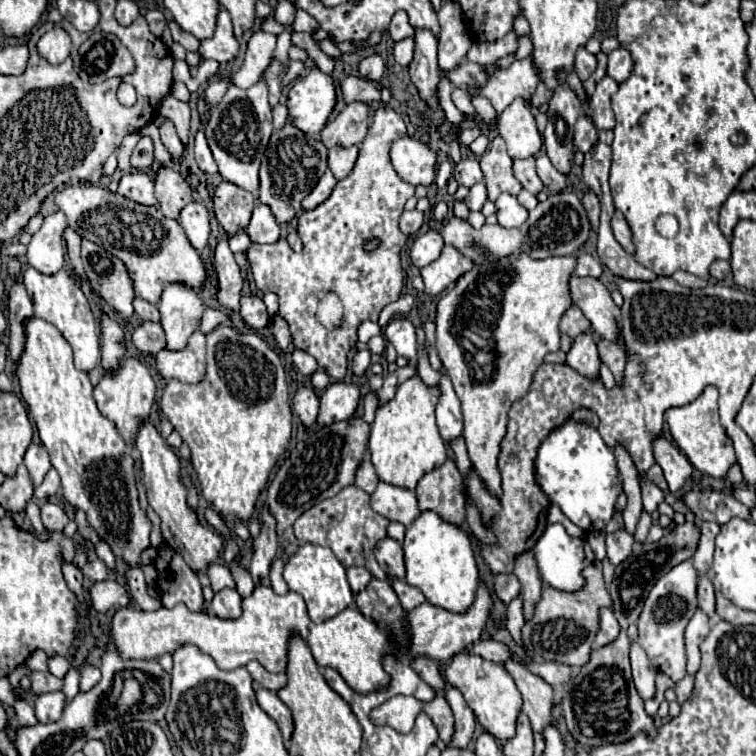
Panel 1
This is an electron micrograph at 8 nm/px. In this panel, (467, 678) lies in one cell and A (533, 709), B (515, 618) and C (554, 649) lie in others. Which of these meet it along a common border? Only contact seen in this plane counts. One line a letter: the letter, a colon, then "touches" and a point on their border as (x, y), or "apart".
A: touches (514, 684)
B: apart
C: apart

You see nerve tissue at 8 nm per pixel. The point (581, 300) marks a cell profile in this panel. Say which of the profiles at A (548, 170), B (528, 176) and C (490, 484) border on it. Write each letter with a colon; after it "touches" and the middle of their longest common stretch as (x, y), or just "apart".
A: apart
B: apart
C: touches (568, 290)

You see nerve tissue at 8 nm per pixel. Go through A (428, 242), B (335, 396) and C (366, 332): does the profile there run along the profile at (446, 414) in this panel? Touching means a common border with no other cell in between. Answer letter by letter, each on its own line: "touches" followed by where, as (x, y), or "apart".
A: apart
B: apart
C: apart

